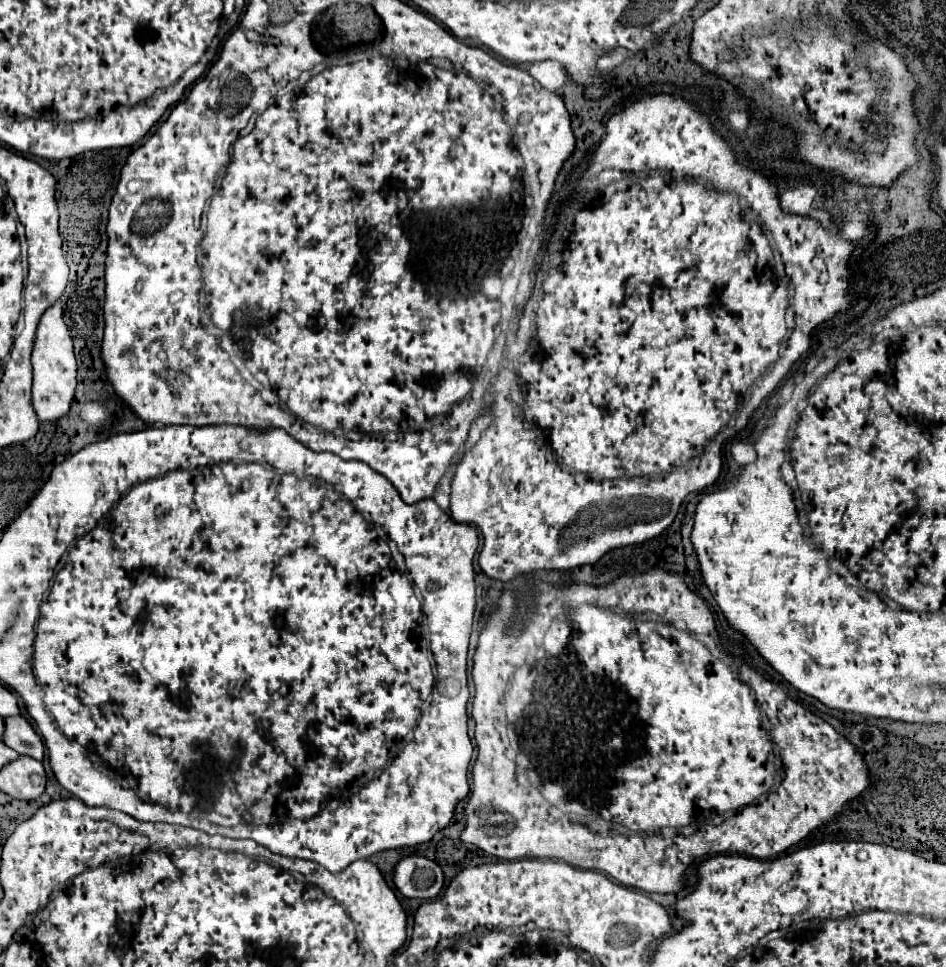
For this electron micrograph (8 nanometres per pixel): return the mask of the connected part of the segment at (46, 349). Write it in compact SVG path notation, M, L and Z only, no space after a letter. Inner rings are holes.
M55 302L39 322L39 328L35 332L33 340L33 354L31 354L31 364L33 364L33 392L31 392L31 404L37 412L37 418L41 422L55 422L63 418L69 412L73 392L75 392L75 354L73 354L73 340L69 336L67 324L63 320L63 304Z

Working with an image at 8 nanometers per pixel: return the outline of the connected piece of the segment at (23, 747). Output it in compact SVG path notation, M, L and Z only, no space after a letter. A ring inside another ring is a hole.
M11 716L5 718L5 732L3 732L3 742L13 748L19 754L31 756L35 760L43 760L43 742L23 716Z

